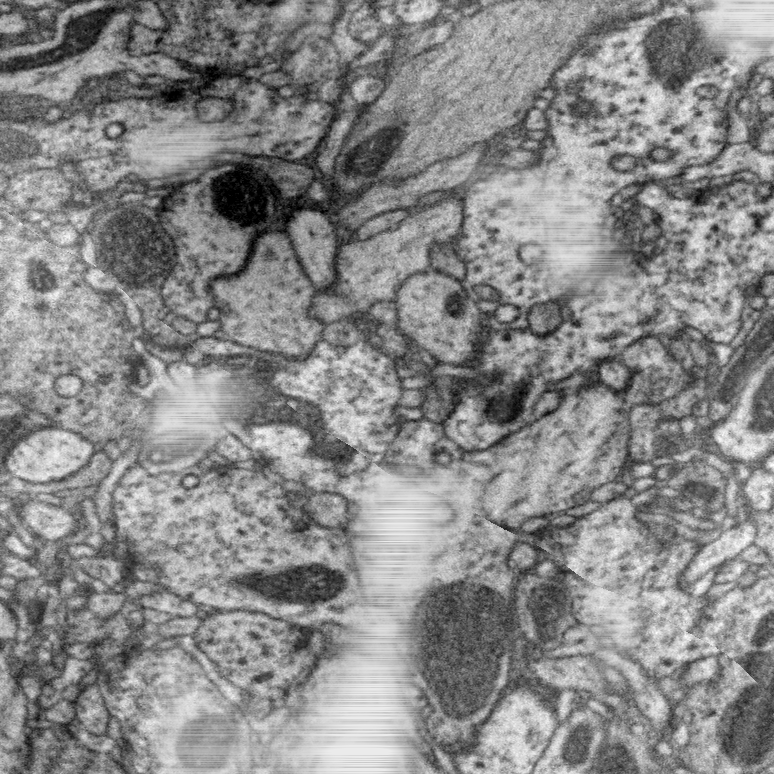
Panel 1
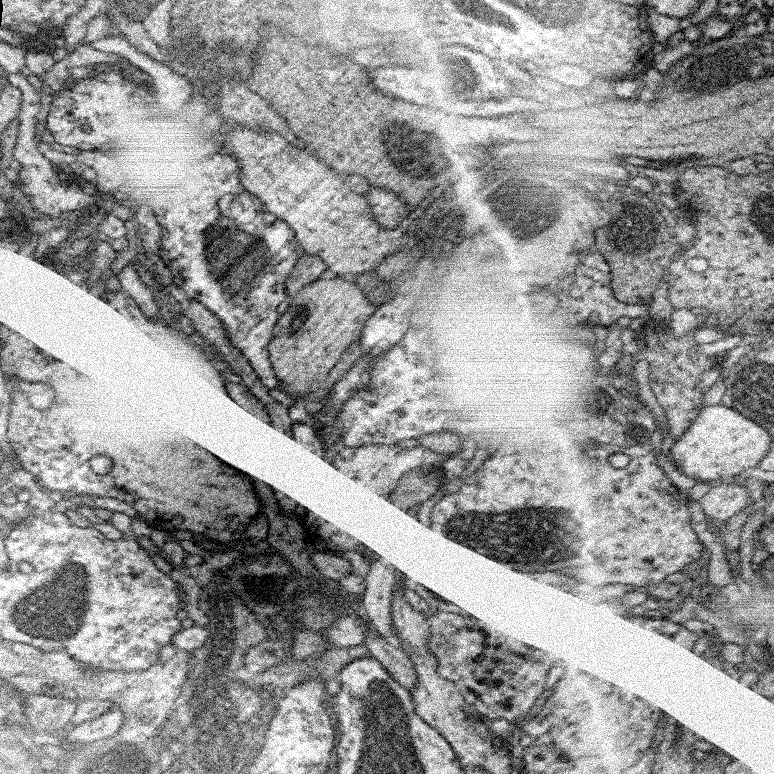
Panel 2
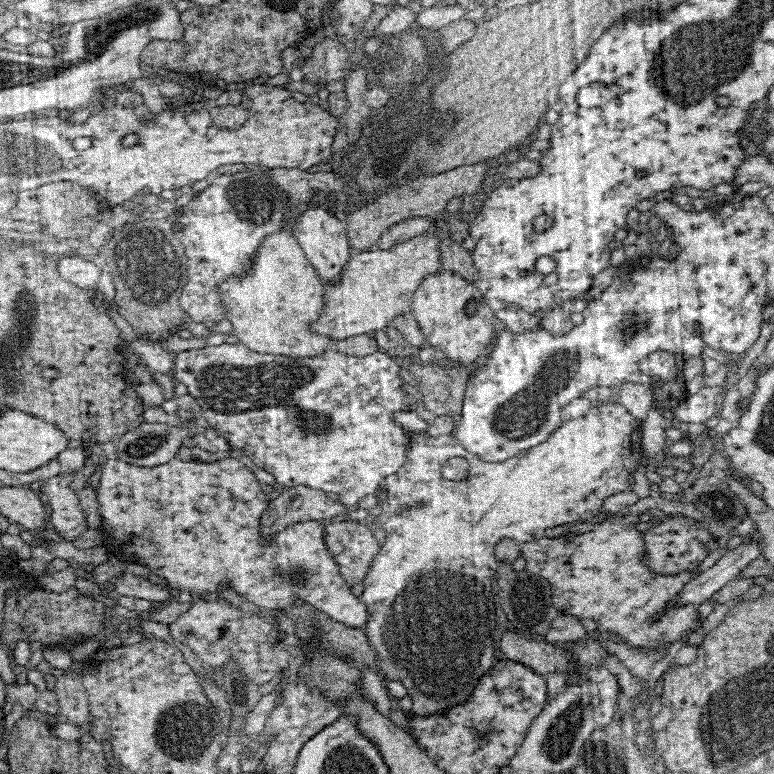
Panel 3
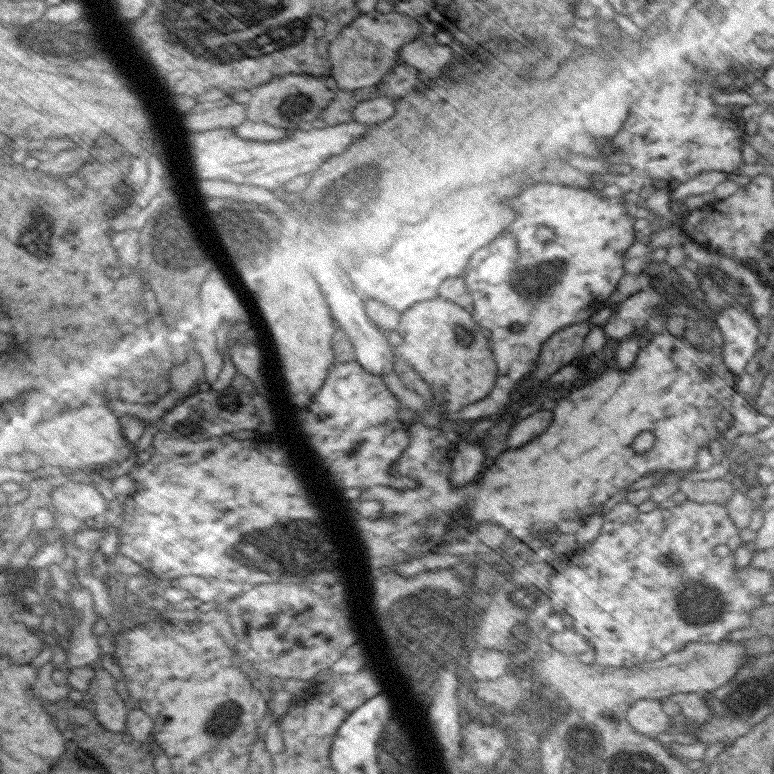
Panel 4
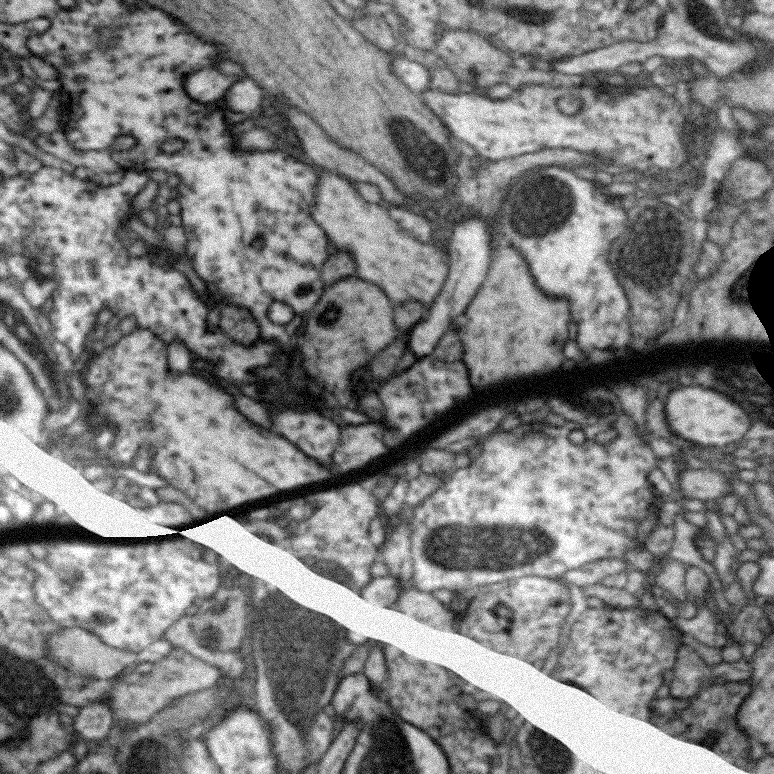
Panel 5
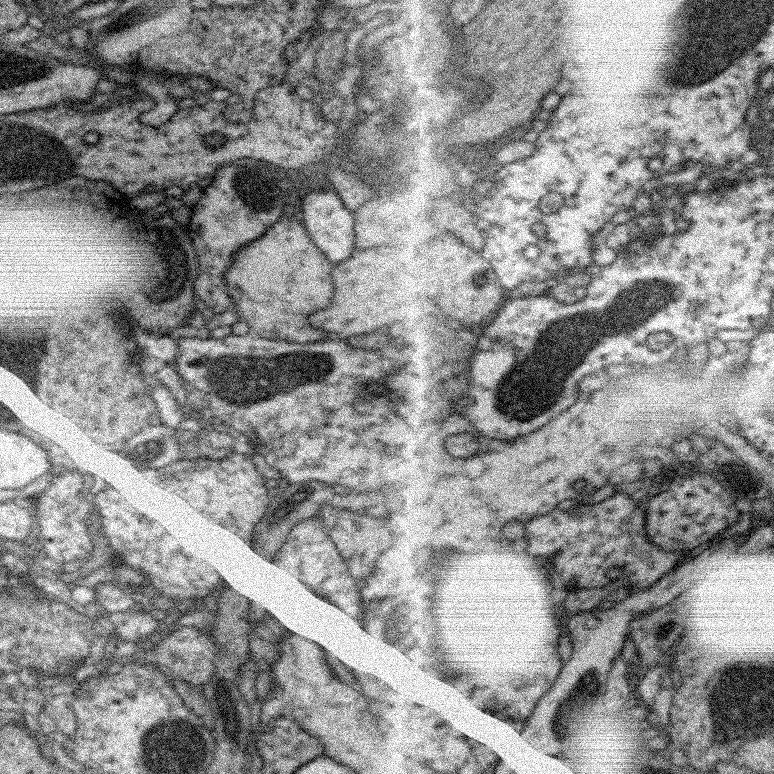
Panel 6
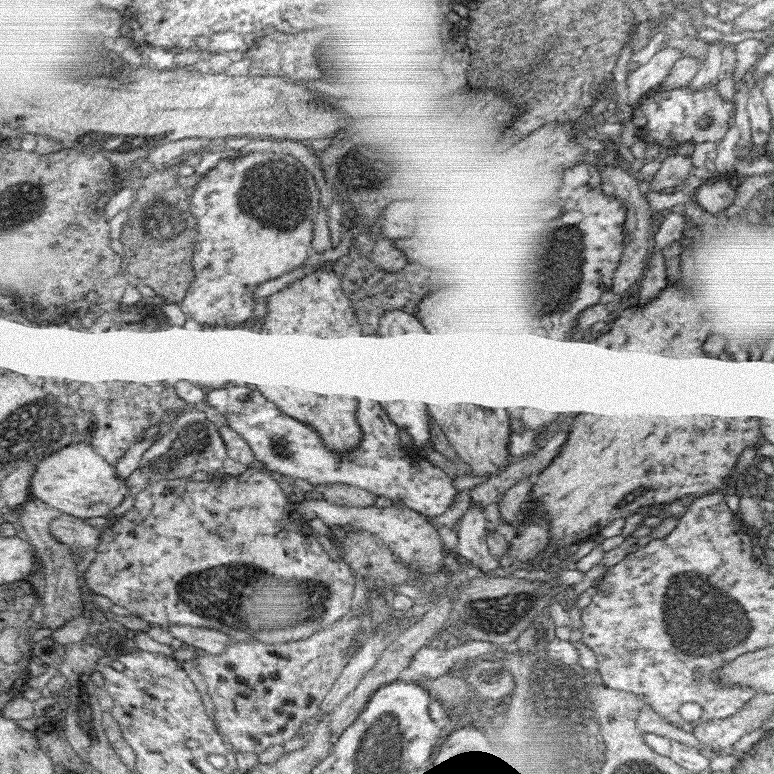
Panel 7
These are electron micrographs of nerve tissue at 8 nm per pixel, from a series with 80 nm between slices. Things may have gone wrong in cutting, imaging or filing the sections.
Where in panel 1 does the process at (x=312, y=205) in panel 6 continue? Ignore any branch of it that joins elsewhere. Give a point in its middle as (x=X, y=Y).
(x=314, y=237)

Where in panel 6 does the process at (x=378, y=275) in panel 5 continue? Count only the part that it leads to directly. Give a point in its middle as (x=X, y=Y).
(x=379, y=286)

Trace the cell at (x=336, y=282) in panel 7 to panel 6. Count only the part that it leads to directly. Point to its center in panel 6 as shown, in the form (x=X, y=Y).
(x=277, y=280)

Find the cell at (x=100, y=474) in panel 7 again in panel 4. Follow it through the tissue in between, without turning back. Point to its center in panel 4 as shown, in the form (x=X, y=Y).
(x=88, y=437)

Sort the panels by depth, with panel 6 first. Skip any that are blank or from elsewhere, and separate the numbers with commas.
6, 3, 1, 5, 4, 2, 7

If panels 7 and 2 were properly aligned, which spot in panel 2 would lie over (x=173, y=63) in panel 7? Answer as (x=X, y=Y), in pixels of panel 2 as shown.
(x=610, y=94)

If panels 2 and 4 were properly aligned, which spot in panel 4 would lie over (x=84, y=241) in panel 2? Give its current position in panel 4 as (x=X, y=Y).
(x=705, y=273)

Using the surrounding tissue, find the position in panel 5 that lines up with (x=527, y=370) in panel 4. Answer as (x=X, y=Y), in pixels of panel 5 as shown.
(x=268, y=358)

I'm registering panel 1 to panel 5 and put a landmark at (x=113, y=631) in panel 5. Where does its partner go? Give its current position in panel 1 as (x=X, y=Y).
(x=676, y=658)

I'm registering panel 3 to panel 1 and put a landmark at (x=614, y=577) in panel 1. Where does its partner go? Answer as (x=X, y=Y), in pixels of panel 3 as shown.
(x=630, y=587)

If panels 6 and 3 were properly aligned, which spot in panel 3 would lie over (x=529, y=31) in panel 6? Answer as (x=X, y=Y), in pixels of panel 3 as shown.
(x=524, y=49)

